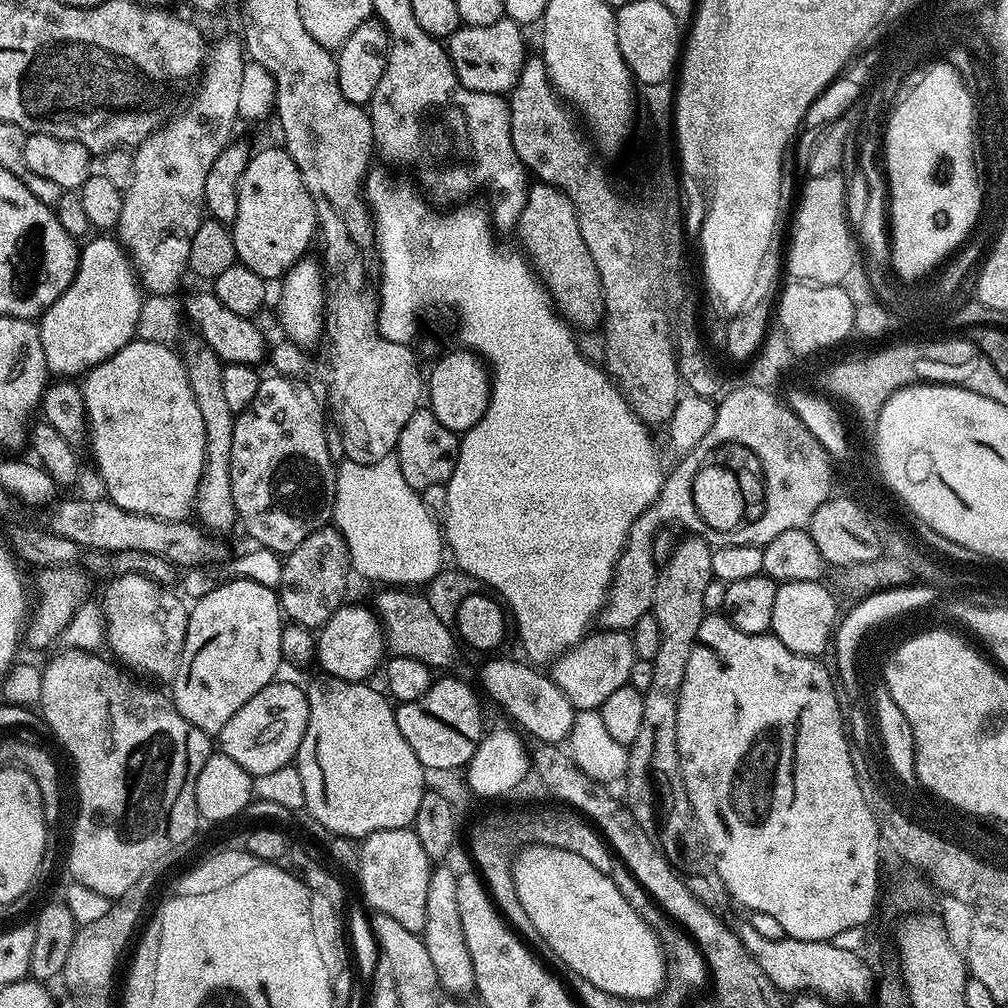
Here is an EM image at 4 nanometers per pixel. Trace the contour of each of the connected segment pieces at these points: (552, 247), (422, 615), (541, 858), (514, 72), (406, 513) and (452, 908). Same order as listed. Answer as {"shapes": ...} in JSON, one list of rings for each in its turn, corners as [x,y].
{"shapes":[[[[533,183],[528,190],[528,197],[518,221],[520,238],[524,242],[523,255],[530,261],[530,267],[536,273],[536,279],[544,286],[555,311],[573,329],[601,327],[604,314],[604,294],[602,282],[598,276],[598,266],[594,266],[594,258],[590,258],[590,250],[582,238],[582,230],[578,230],[578,218],[570,198],[563,188],[555,188],[549,184]]],[[[404,588],[381,590],[384,591],[377,596],[374,608],[381,618],[389,649],[397,656],[416,658],[434,670],[450,665],[456,654],[457,641],[449,625],[435,617],[428,598]]],[[[535,842],[521,847],[518,858],[510,864],[512,889],[518,894],[518,902],[522,910],[526,910],[526,918],[534,922],[534,930],[542,934],[546,946],[550,946],[570,970],[582,974],[586,982],[594,982],[598,990],[606,990],[627,1000],[653,999],[659,993],[656,991],[665,987],[664,958],[655,933],[634,914],[634,910],[630,910],[630,906],[626,906],[626,900],[602,870],[594,870],[586,858],[578,858],[578,854],[570,854],[570,850]]],[[[505,18],[494,22],[494,26],[470,26],[469,28],[461,26],[453,36],[447,37],[448,56],[452,60],[452,69],[455,70],[456,77],[460,80],[460,87],[469,88],[472,92],[495,96],[511,93],[524,69],[526,59],[524,32],[525,29],[521,25]]],[[[395,455],[374,463],[358,463],[347,458],[342,460],[337,467],[332,520],[347,543],[351,569],[371,582],[384,582],[380,584],[388,586],[416,586],[412,584],[423,585],[432,580],[444,566],[442,558],[446,556],[446,544],[439,521],[430,516],[423,500],[421,493],[406,482]]],[[[436,866],[431,869],[426,886],[426,926],[422,933],[426,951],[434,962],[438,973],[438,982],[445,993],[452,996],[472,996],[476,991],[474,962],[470,950],[466,950],[466,934],[462,934],[462,918],[458,914],[457,873],[448,866]]]]}

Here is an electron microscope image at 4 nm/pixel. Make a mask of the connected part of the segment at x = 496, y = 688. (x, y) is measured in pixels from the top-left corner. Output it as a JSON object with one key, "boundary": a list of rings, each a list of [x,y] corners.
{"boundary":[[[488,660],[480,672],[483,695],[493,700],[512,720],[517,720],[529,737],[537,736],[547,744],[567,741],[568,732],[577,714],[577,709],[566,698],[566,694],[553,682],[551,675],[535,672],[531,663],[520,660]]]}

